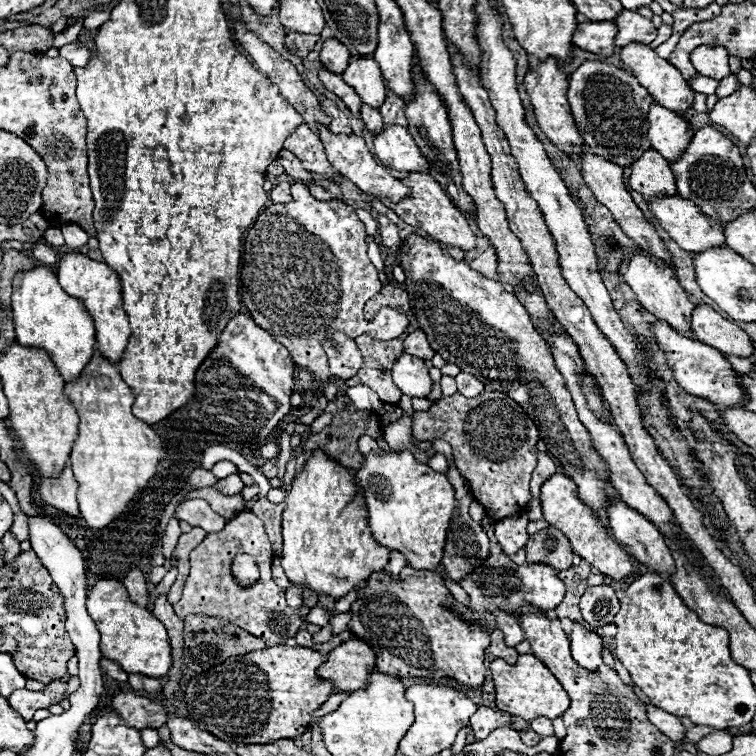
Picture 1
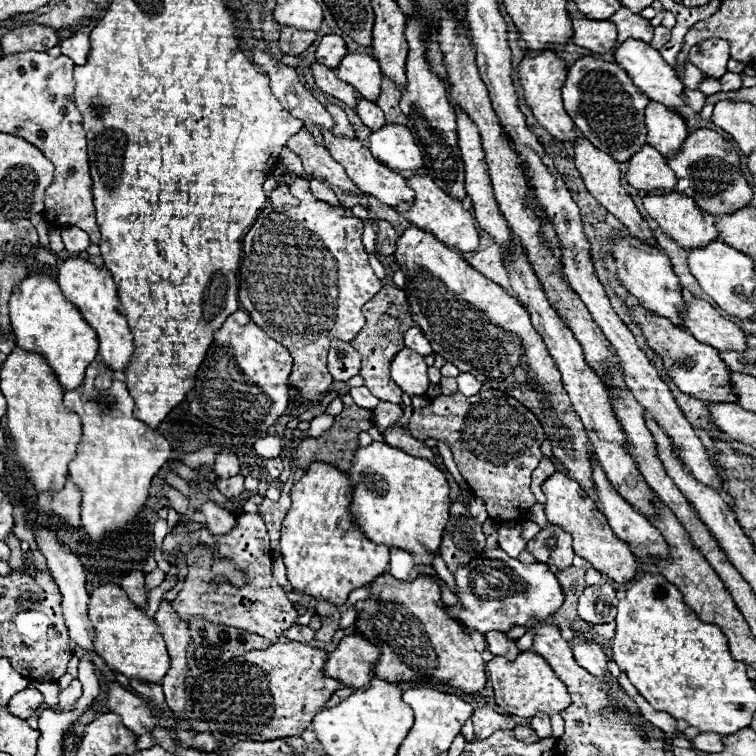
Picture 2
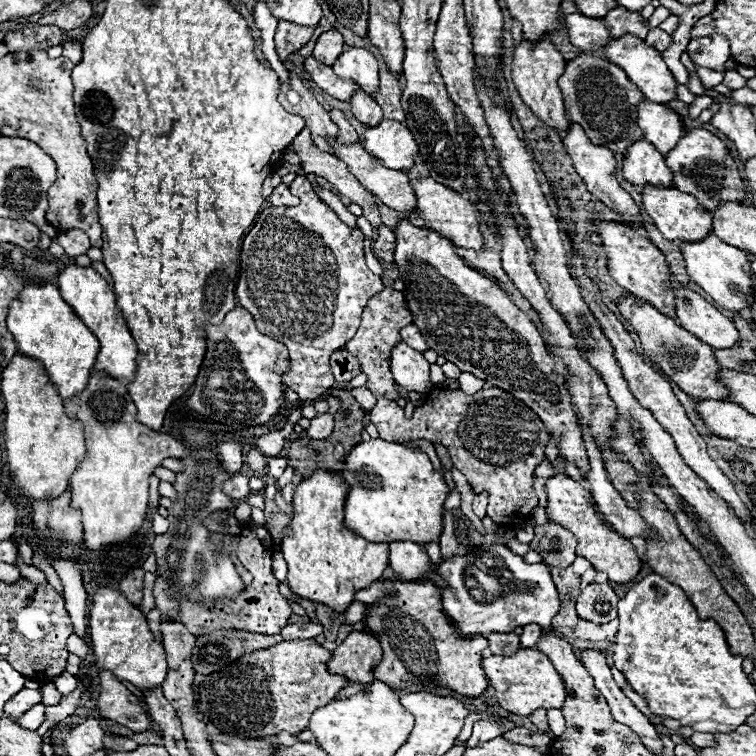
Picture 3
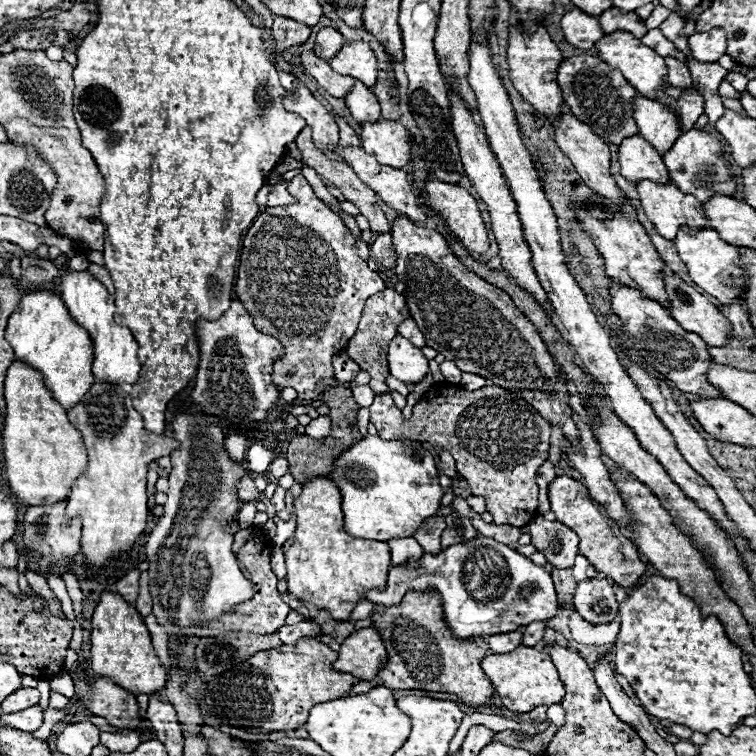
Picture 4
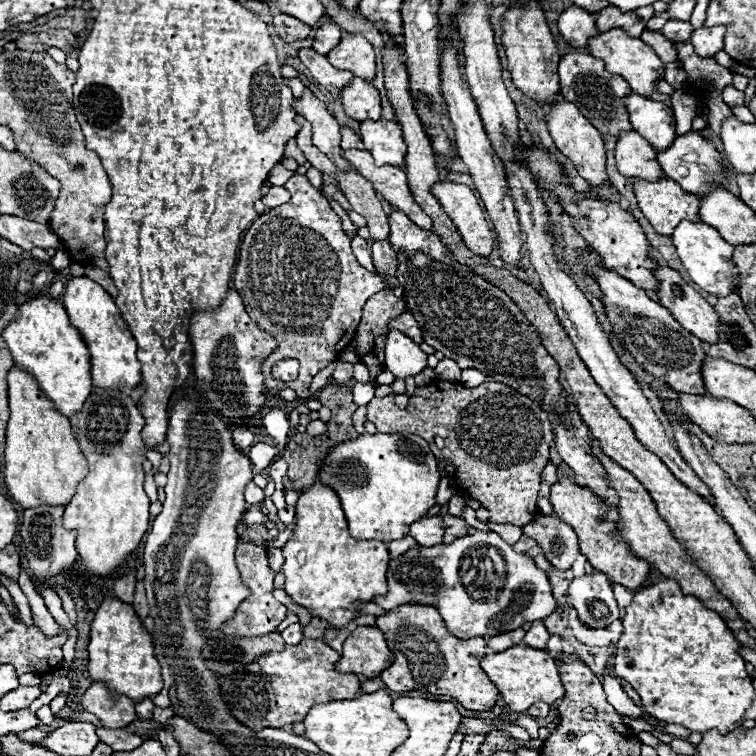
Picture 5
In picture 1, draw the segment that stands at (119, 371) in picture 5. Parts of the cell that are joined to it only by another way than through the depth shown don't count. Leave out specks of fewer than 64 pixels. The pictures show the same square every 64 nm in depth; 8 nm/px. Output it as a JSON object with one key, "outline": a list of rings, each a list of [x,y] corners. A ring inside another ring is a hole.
{"outline":[[[64,254],[58,262],[58,280],[60,280],[60,286],[70,294],[70,296],[76,296],[80,298],[92,320],[94,320],[94,326],[96,326],[96,342],[98,342],[98,350],[110,360],[110,362],[118,362],[124,354],[124,348],[128,344],[128,338],[130,338],[130,328],[128,328],[128,316],[124,312],[124,306],[122,306],[122,282],[120,282],[120,276],[104,262],[96,262],[96,260],[90,260],[88,256],[84,254]]]}

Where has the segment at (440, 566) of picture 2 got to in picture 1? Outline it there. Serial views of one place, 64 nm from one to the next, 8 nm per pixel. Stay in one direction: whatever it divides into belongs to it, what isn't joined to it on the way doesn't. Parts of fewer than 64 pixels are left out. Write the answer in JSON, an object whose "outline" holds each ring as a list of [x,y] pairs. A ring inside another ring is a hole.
{"outline":[[[444,576],[444,582],[446,582],[446,586],[448,586],[448,590],[452,592],[452,596],[454,596],[454,600],[458,600],[460,604],[468,604],[468,594],[464,592],[464,588],[460,586],[460,584],[452,584],[452,582],[448,582],[448,578]]]}

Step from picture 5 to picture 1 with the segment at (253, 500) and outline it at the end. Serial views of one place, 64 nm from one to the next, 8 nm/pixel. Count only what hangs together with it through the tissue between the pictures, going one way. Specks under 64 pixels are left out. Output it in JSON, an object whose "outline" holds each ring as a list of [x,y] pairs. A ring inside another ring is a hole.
{"outline":[[[232,474],[232,476],[228,476],[228,478],[218,480],[218,482],[214,484],[214,488],[216,488],[218,492],[222,492],[224,496],[234,496],[234,494],[240,494],[240,490],[244,488],[244,484],[242,484],[242,480],[238,478],[238,474]]]}

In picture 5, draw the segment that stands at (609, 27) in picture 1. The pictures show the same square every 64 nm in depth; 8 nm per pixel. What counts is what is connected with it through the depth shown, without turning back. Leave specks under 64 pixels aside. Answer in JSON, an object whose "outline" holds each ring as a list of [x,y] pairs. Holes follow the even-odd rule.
{"outline":[[[570,6],[560,14],[558,28],[560,28],[560,34],[564,36],[564,40],[574,48],[586,48],[588,40],[598,36],[594,14],[582,10],[578,6]]]}

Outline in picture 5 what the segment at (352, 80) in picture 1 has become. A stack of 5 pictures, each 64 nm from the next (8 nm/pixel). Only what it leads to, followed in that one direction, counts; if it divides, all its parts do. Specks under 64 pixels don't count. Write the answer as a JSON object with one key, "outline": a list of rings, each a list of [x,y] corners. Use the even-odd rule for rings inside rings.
{"outline":[[[344,34],[340,44],[328,54],[328,60],[334,68],[352,72],[354,76],[372,82],[376,76],[376,62],[374,62],[374,48],[362,36]]]}

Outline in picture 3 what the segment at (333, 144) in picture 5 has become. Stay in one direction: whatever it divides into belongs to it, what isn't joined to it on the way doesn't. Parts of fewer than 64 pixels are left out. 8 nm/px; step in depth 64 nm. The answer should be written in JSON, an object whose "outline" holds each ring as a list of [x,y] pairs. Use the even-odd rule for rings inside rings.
{"outline":[[[290,72],[288,82],[280,84],[278,90],[278,102],[284,106],[286,112],[302,116],[306,126],[312,132],[312,138],[336,138],[336,124],[330,120],[328,110],[322,108],[322,104],[310,94],[310,90],[302,84],[298,74]],[[290,92],[296,92],[298,96],[288,96]]]}

